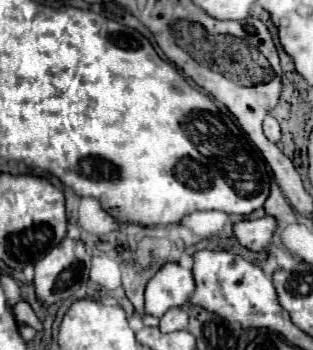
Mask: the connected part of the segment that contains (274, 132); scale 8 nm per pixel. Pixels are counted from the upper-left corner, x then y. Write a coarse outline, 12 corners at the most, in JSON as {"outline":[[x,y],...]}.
{"outline":[[273,116],[265,118],[263,130],[271,142],[281,140],[281,128]]}

